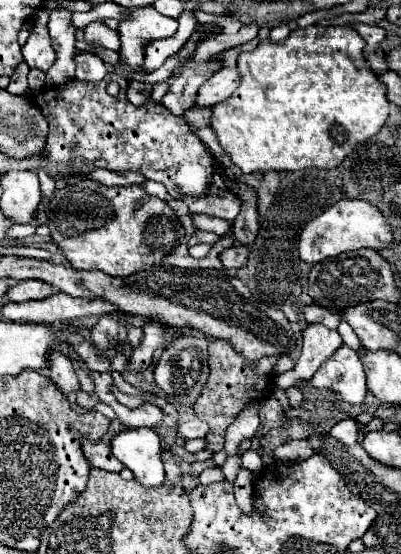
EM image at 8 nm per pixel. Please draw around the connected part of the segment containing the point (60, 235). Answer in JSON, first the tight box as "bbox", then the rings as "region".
{"bbox":[48,180,236,276],"region":[[[92,180],[60,182],[48,204],[48,226],[50,236],[60,246],[72,268],[102,270],[110,276],[130,276],[162,262],[164,256],[170,266],[188,270],[222,268],[218,258],[220,252],[236,244],[230,230],[212,244],[208,256],[192,258],[188,254],[188,240],[198,232],[198,228],[190,214],[178,218],[168,202],[146,194],[138,184],[108,188]]]}

